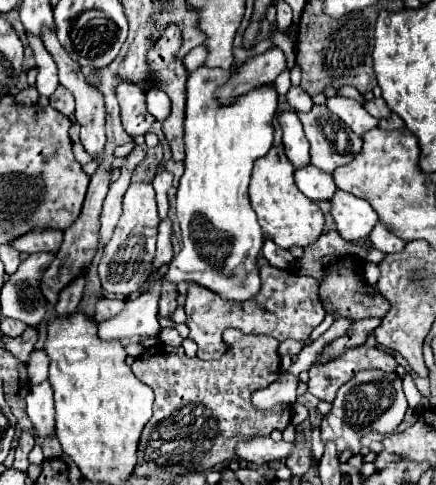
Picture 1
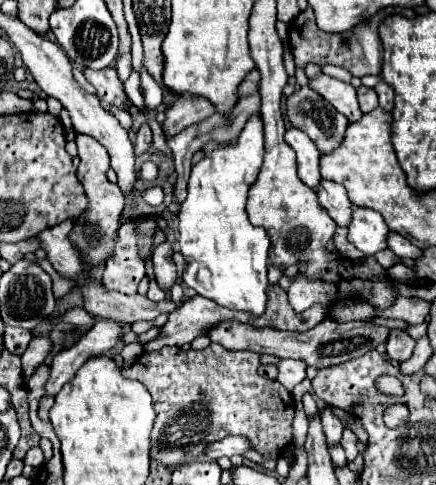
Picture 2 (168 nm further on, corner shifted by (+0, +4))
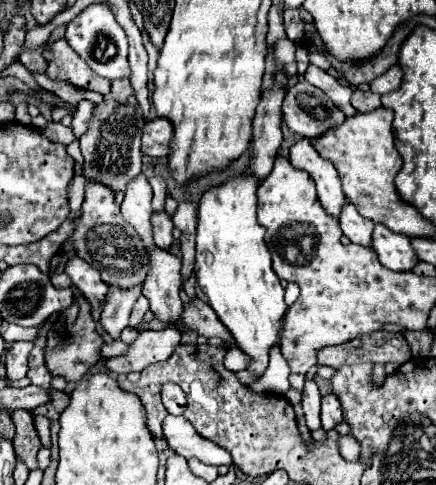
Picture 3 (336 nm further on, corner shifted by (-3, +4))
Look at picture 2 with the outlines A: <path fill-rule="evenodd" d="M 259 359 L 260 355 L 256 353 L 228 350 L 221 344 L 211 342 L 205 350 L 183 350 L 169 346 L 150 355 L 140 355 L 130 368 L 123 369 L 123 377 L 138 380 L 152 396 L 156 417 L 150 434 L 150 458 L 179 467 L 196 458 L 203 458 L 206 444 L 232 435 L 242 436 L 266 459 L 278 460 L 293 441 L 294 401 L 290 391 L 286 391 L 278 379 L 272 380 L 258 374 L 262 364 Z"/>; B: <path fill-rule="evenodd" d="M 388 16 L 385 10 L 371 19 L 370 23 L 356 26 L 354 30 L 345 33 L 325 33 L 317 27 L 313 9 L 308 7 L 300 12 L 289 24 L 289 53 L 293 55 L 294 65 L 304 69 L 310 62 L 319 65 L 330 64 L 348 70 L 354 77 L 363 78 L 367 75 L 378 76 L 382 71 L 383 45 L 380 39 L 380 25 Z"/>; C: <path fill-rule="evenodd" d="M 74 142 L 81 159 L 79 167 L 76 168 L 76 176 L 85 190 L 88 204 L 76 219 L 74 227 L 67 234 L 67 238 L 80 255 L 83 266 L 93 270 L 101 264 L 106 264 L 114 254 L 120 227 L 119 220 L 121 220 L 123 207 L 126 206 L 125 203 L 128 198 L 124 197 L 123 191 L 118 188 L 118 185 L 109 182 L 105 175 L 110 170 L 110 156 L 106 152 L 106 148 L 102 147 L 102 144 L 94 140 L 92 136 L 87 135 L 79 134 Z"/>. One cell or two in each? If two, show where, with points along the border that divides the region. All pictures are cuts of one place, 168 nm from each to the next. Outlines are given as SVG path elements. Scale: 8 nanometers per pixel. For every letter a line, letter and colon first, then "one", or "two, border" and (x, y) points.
A: one
B: one
C: one

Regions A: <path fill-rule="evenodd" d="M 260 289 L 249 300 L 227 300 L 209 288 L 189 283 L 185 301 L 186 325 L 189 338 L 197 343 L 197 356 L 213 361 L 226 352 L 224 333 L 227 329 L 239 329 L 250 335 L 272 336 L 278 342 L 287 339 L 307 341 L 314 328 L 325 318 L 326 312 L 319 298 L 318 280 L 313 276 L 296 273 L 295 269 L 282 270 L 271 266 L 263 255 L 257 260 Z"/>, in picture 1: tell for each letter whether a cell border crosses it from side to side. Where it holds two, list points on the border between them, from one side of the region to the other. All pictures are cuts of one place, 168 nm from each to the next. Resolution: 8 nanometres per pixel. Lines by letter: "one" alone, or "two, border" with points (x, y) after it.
A: one

